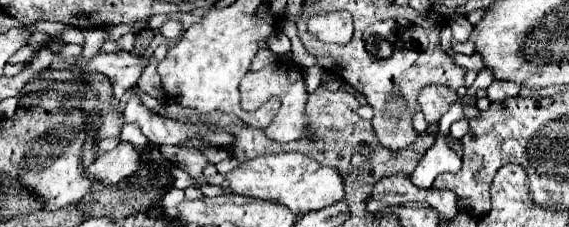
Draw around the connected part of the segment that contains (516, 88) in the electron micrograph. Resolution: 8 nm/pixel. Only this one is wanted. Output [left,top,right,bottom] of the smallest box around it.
[488,80,522,102]

